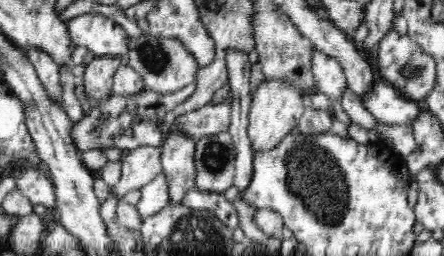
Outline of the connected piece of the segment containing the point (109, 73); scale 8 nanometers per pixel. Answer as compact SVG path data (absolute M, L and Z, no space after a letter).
M102 56L96 57L84 70L84 95L102 101L111 95L112 82L118 66L122 63L120 56Z

